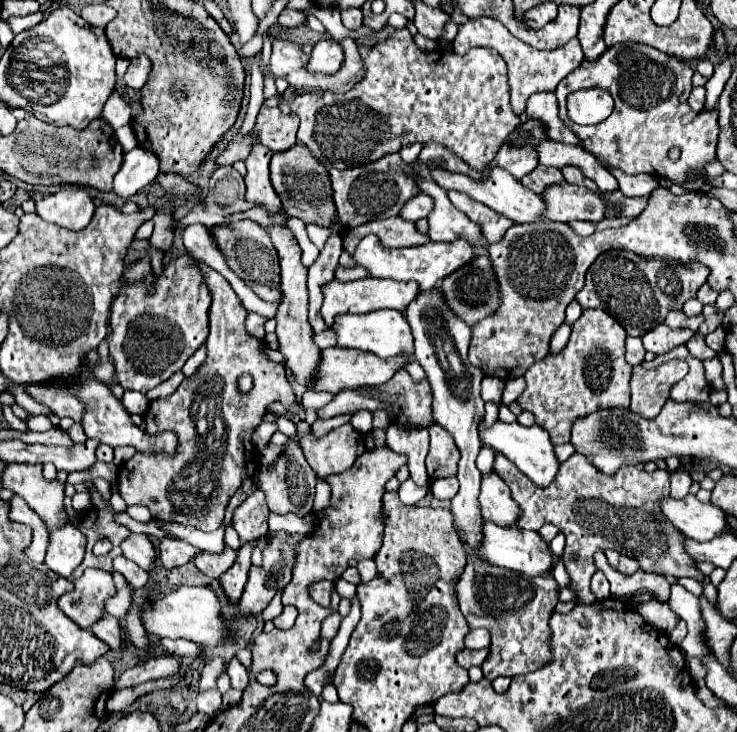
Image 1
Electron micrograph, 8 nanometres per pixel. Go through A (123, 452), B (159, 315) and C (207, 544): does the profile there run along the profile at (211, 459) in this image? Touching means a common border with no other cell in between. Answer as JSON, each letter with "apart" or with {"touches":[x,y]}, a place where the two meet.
{"A":{"touches":[129,458]},"B":{"touches":[211,300]},"C":{"touches":[192,526]}}

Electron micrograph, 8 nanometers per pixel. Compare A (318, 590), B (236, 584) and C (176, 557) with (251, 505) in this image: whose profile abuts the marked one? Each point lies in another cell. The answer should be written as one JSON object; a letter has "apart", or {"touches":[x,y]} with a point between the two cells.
{"A":"apart","B":{"touches":[252,541]},"C":"apart"}

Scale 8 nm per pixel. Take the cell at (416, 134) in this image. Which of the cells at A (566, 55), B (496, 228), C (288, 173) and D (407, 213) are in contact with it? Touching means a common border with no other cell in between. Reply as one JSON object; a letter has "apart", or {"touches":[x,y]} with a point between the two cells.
{"A":{"touches":[506,69]},"B":"apart","C":{"touches":[312,155]},"D":"apart"}

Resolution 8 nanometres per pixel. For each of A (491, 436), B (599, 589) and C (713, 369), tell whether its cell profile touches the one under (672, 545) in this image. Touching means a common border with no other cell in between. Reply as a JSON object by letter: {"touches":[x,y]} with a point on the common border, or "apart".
{"A":{"touches":[526,475]},"B":{"touches":[590,587]},"C":"apart"}

